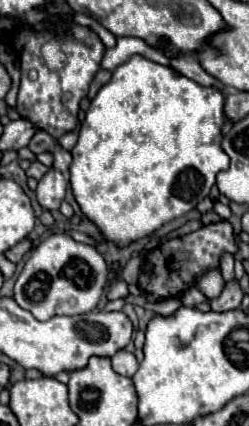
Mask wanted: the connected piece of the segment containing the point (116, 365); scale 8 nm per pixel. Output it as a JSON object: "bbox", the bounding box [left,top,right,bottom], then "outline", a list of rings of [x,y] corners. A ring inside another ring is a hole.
{"bbox":[112,349,138,377],"outline":[[[124,349],[112,357],[112,369],[124,377],[132,377],[136,373],[136,367],[138,367],[136,357]]]}

